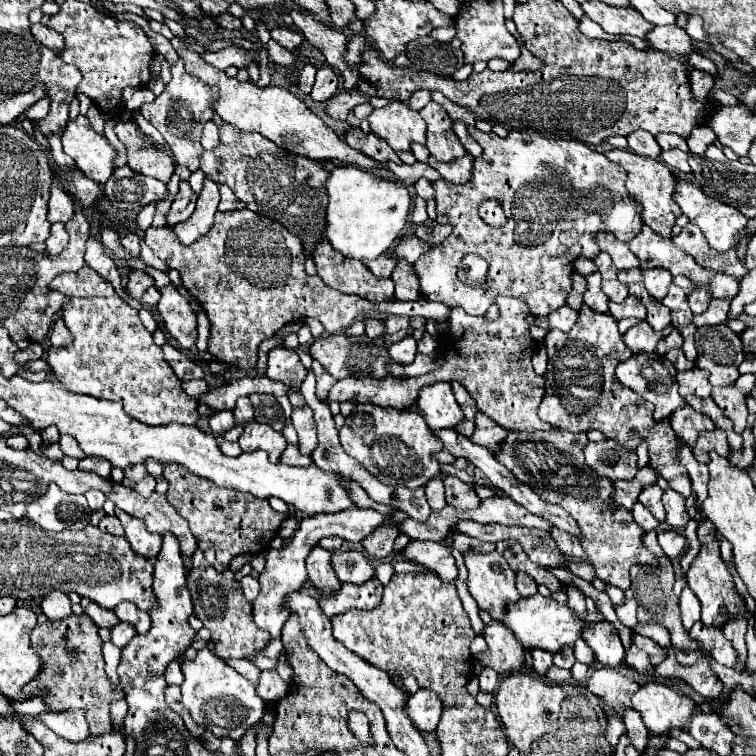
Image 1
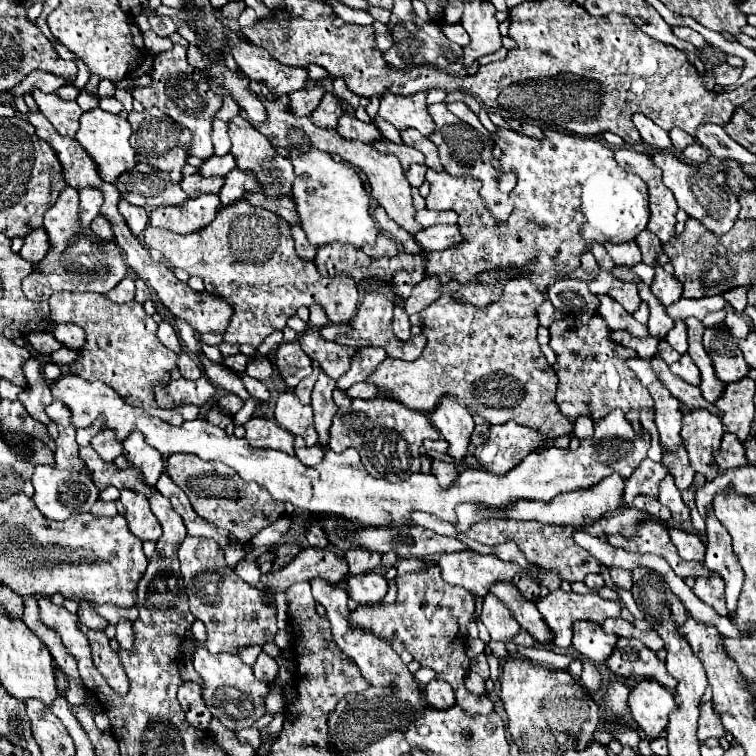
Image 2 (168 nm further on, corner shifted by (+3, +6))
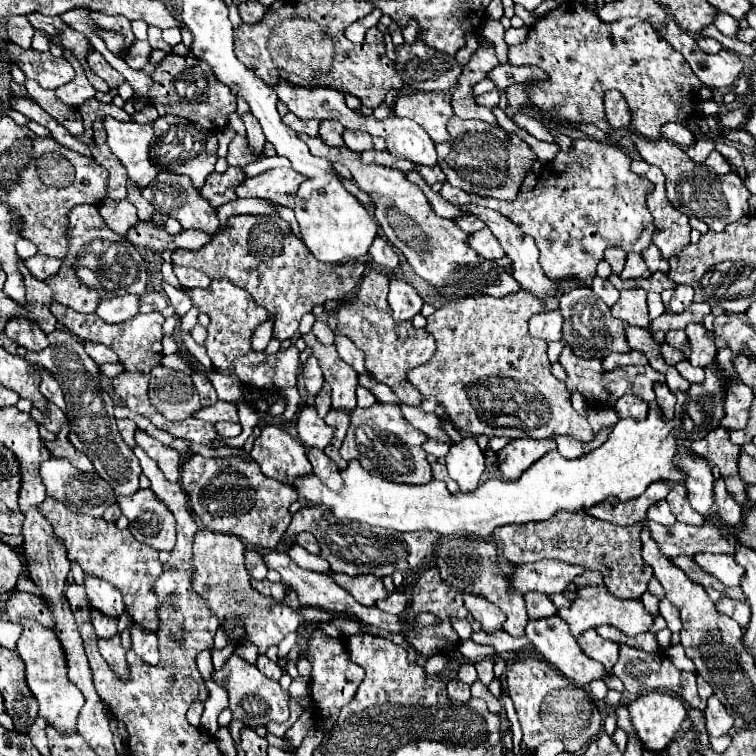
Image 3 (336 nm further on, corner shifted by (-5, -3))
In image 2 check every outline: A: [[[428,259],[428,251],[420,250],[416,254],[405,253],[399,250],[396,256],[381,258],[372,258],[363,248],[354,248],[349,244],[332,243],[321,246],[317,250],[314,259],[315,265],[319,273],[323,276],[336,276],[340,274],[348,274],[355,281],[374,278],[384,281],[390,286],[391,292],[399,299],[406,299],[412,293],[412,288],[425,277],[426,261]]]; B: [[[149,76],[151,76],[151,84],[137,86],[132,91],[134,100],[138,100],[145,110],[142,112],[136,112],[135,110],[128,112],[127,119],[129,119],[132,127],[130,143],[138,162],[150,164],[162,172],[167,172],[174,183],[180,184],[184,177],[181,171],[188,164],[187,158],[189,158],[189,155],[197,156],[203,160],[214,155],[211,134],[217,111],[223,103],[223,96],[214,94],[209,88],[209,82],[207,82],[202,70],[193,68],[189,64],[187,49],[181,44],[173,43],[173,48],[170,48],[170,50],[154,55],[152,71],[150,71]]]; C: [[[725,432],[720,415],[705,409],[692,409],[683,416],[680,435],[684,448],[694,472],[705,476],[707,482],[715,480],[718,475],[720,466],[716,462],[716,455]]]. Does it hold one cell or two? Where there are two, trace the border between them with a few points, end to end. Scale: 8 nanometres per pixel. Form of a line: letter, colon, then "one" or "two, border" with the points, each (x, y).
A: one
B: two, border (145, 109), (152, 106), (158, 107), (191, 133), (191, 144), (187, 150), (189, 154)
C: one

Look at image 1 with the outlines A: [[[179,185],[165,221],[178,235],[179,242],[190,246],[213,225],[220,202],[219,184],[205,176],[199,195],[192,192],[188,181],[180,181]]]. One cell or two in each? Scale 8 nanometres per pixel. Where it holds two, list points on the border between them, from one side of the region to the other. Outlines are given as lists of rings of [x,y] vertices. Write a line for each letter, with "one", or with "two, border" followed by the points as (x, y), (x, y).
A: two, border (197, 195), (191, 214), (171, 227)

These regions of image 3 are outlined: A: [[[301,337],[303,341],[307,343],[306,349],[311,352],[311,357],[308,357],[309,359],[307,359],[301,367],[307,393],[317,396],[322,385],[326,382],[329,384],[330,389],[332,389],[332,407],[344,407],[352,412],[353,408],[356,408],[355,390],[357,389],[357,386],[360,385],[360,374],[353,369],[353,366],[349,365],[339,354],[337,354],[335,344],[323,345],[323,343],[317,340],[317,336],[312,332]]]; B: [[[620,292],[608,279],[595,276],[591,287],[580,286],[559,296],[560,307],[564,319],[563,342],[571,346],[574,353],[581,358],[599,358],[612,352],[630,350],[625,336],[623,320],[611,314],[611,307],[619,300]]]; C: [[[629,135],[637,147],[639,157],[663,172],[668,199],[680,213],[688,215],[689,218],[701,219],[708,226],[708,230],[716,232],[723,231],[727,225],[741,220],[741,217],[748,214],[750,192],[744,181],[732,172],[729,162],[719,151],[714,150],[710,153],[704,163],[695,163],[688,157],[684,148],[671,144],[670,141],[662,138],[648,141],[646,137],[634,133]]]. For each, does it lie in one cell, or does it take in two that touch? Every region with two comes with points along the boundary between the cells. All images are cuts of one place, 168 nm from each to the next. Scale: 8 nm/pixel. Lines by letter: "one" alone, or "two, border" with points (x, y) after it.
A: two, border (311, 356), (315, 358), (324, 381)
B: two, border (589, 288), (599, 299), (610, 308)
C: two, border (705, 162), (708, 167), (716, 172), (731, 172)

